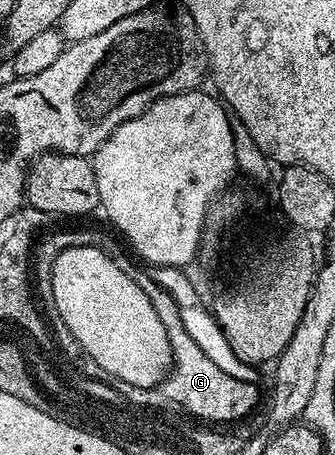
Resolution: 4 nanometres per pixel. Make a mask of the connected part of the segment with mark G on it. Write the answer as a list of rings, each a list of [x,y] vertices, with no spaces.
[[[64,228],[61,232],[50,233],[41,244],[39,241],[34,248],[35,295],[41,301],[43,301],[42,299],[44,302],[51,301],[52,264],[58,258],[58,254],[62,254],[62,250],[78,246],[92,246],[102,250],[102,254],[106,254],[106,258],[110,258],[110,262],[114,262],[114,266],[120,264],[122,274],[126,274],[126,278],[131,278],[141,288],[142,294],[146,294],[146,298],[150,298],[150,306],[154,306],[154,311],[158,313],[158,318],[166,329],[166,338],[170,342],[170,350],[172,351],[172,366],[162,384],[164,396],[170,401],[176,402],[183,409],[199,412],[200,419],[216,426],[226,426],[222,424],[228,424],[231,420],[240,420],[243,416],[250,415],[260,400],[259,387],[250,381],[243,381],[234,378],[231,374],[226,374],[226,371],[222,370],[217,363],[206,358],[205,351],[194,342],[193,338],[190,338],[185,327],[182,326],[180,308],[174,298],[150,278],[147,270],[143,267],[140,269],[141,265],[127,251],[124,253],[120,249],[121,241],[115,235],[112,236],[107,236],[104,232],[95,232],[92,228]]]

